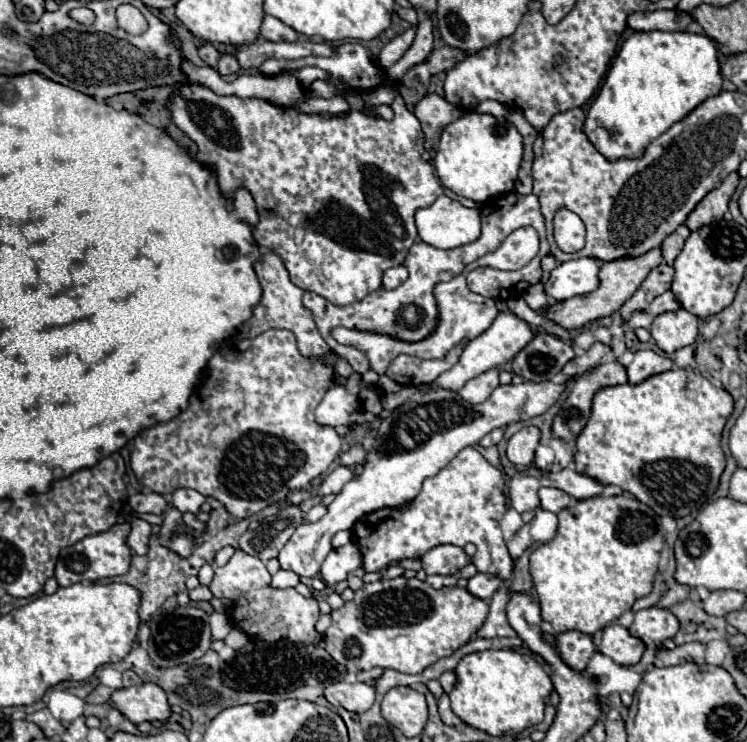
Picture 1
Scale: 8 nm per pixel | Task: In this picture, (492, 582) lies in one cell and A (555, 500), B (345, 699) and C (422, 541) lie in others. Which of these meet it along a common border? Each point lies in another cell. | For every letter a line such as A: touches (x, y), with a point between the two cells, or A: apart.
A: apart
B: apart
C: touches (492, 574)

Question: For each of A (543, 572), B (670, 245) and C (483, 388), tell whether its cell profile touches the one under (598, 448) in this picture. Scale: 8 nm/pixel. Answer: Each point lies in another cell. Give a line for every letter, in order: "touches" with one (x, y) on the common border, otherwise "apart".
A: touches (643, 502)
B: apart
C: apart

